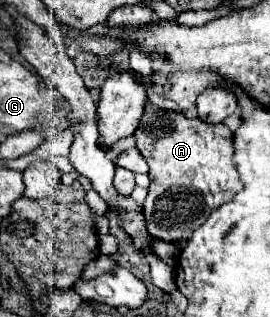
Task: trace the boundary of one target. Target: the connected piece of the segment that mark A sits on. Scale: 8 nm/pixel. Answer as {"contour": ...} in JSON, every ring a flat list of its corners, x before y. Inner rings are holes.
{"contour":[[145,111,133,133,137,149,149,165,149,193,143,203,149,233,155,239,177,243,187,241,207,217,243,189,233,167,233,133,227,125,211,125,201,119,187,119,177,111]]}

